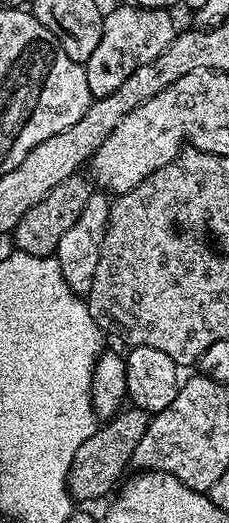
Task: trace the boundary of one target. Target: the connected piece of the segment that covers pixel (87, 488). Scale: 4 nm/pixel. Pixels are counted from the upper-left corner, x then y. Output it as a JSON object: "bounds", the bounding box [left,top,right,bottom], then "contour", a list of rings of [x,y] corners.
{"bounds":[66,405,151,500],"contour":[[[133,405],[127,406],[121,413],[105,420],[92,433],[92,437],[88,437],[88,441],[76,449],[76,457],[72,457],[66,478],[66,488],[75,500],[98,499],[106,494],[109,496],[119,486],[120,480],[127,474],[126,466],[131,466],[136,445],[140,445],[140,437],[144,437],[151,418],[151,412],[141,411]]]}

